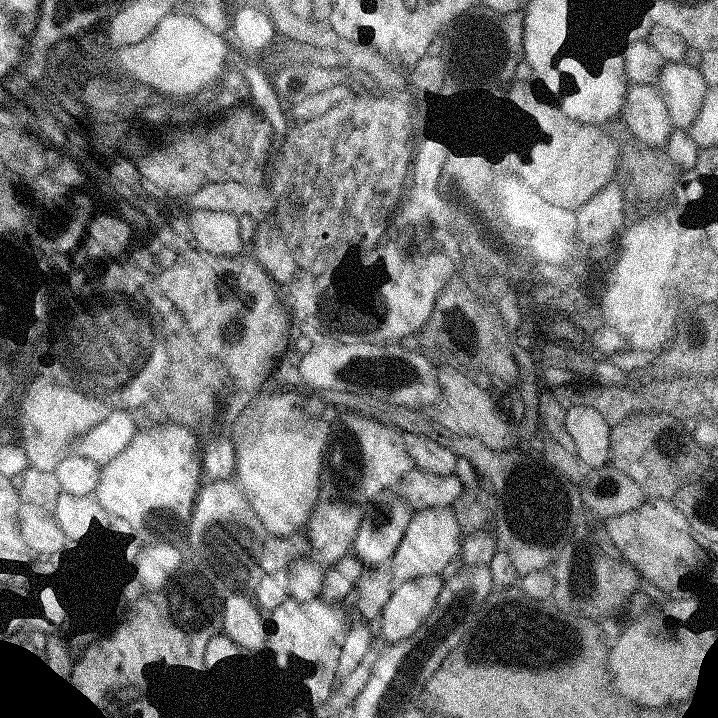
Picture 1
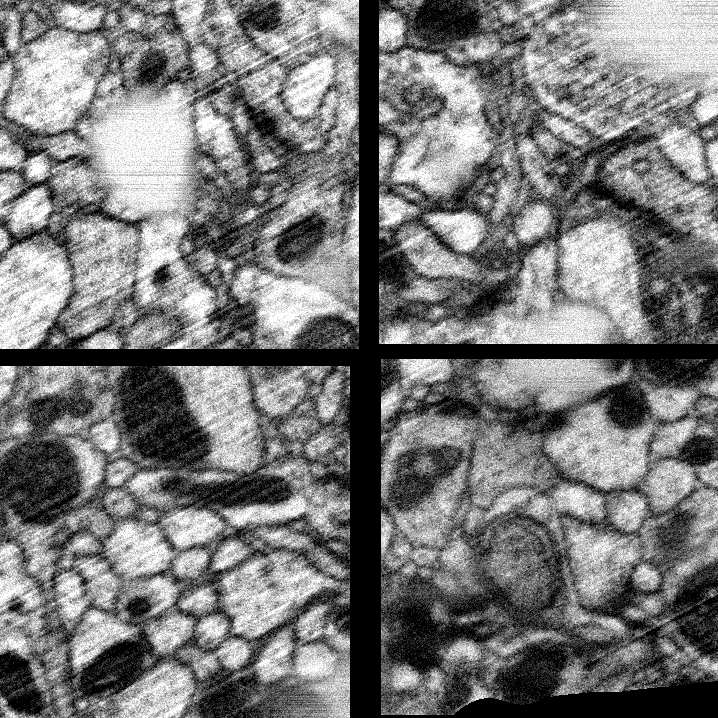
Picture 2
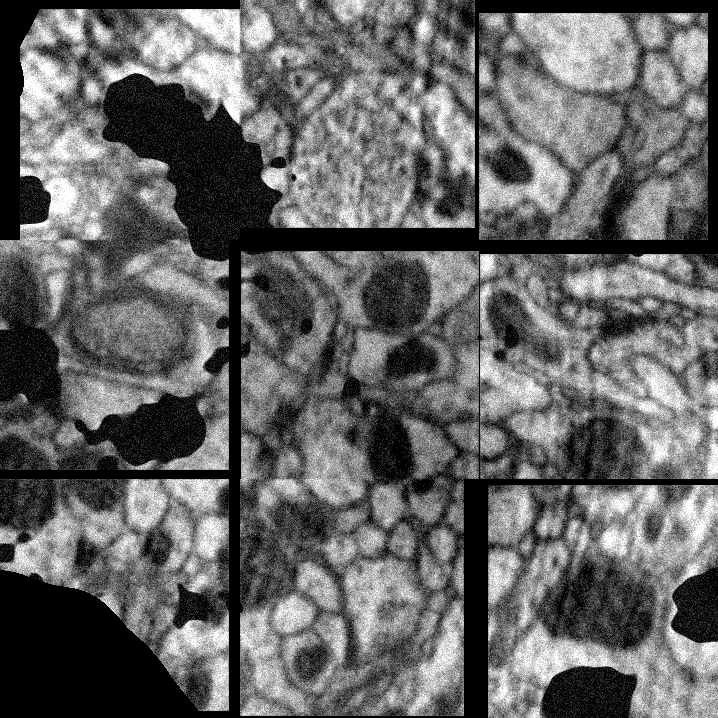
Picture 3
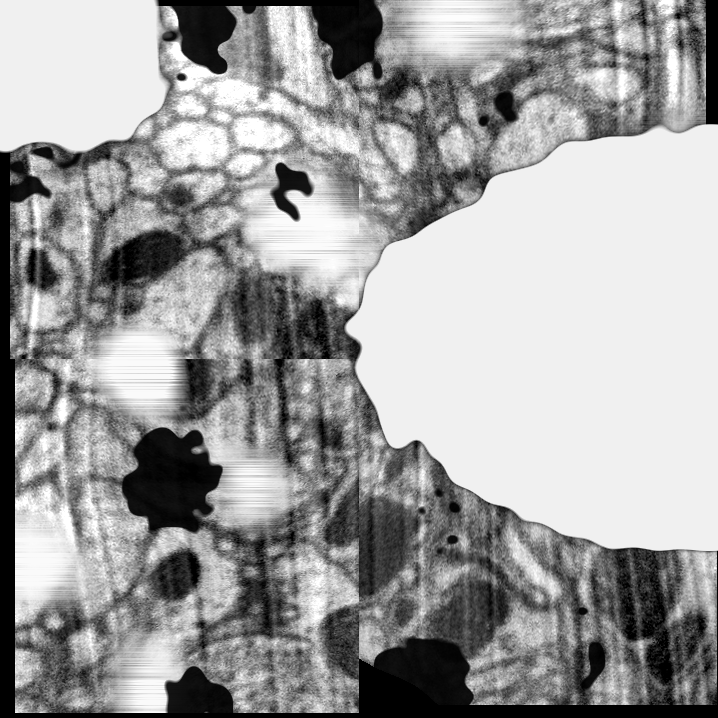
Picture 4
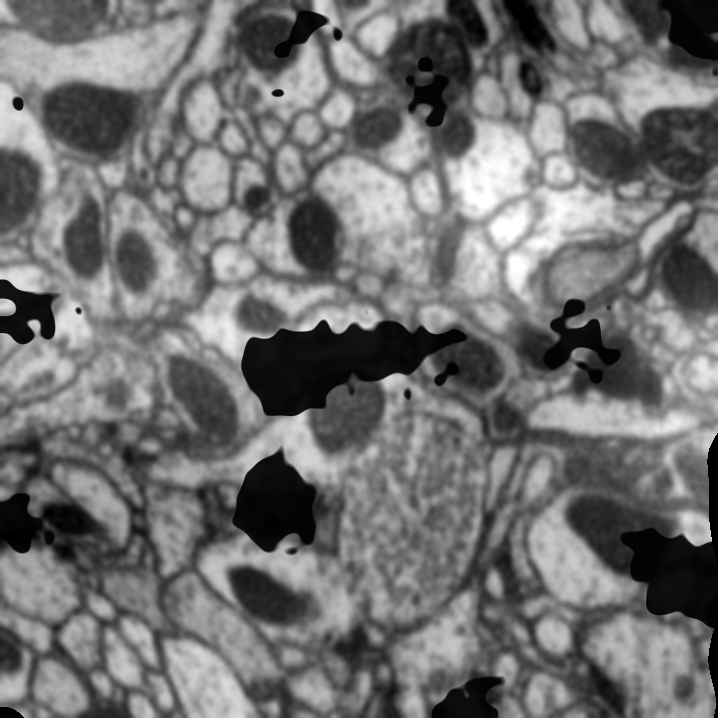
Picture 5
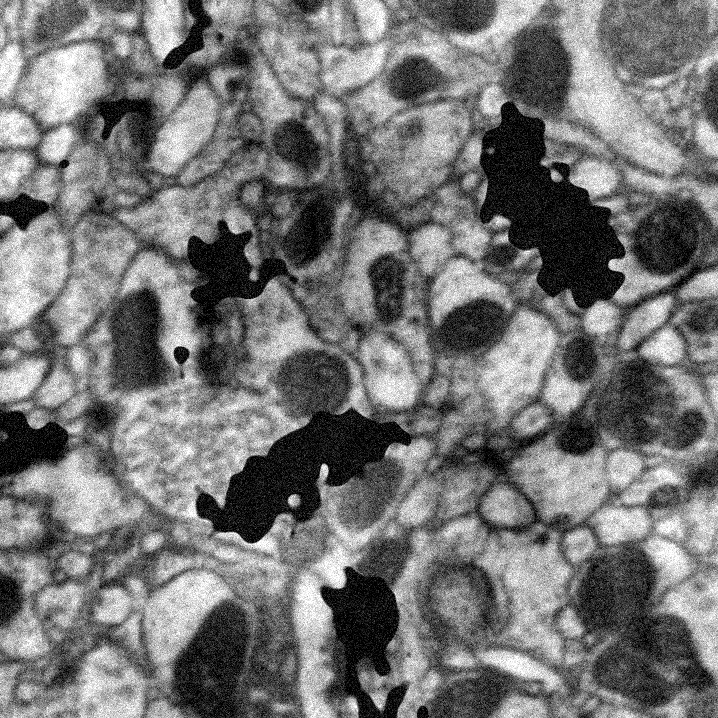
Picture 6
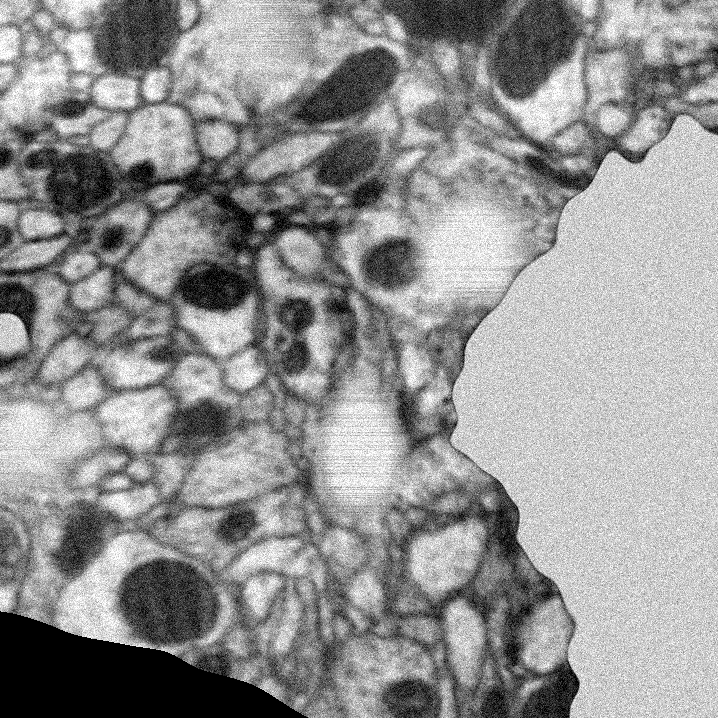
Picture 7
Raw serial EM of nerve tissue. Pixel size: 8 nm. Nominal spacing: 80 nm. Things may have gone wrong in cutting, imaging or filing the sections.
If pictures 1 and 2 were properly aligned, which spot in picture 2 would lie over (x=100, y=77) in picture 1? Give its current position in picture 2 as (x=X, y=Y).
(x=653, y=320)

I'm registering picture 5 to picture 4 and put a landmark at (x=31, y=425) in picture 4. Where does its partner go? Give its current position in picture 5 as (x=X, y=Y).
(x=119, y=643)

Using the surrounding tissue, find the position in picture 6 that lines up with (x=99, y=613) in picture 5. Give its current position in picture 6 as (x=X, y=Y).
(x=43, y=150)

